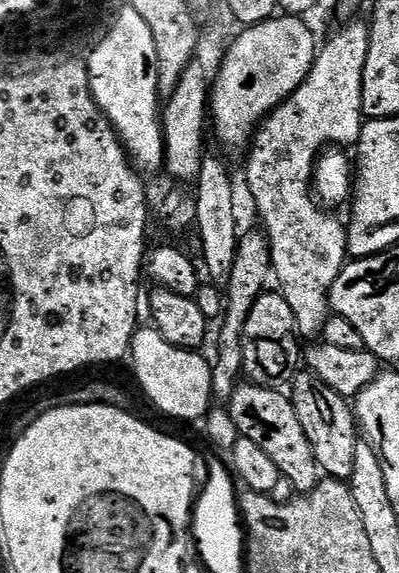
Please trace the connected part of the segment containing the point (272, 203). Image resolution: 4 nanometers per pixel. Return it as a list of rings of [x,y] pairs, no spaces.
[[[353,19],[349,20],[347,23],[341,24],[341,29],[338,30],[325,45],[323,42],[323,44],[319,46],[316,54],[316,61],[312,64],[312,69],[309,71],[306,80],[304,80],[278,108],[272,110],[267,117],[261,120],[250,142],[250,148],[246,153],[246,156],[248,156],[248,189],[252,192],[252,201],[256,204],[256,209],[260,212],[261,219],[264,220],[262,230],[265,236],[268,237],[269,250],[272,252],[271,272],[274,274],[275,280],[280,280],[281,286],[279,285],[279,288],[282,290],[284,297],[288,300],[290,307],[294,311],[296,332],[301,338],[312,337],[308,339],[316,339],[323,334],[330,316],[330,294],[332,292],[332,284],[334,283],[334,279],[338,279],[338,275],[343,271],[346,262],[349,260],[348,230],[345,222],[343,220],[339,221],[339,219],[332,214],[335,212],[325,208],[314,196],[314,174],[320,154],[325,152],[329,147],[352,147],[359,142],[360,132],[366,120],[364,108],[362,107],[362,75],[366,67],[366,51],[370,47],[370,39],[368,38],[370,25],[367,20],[360,20],[361,19]]]

